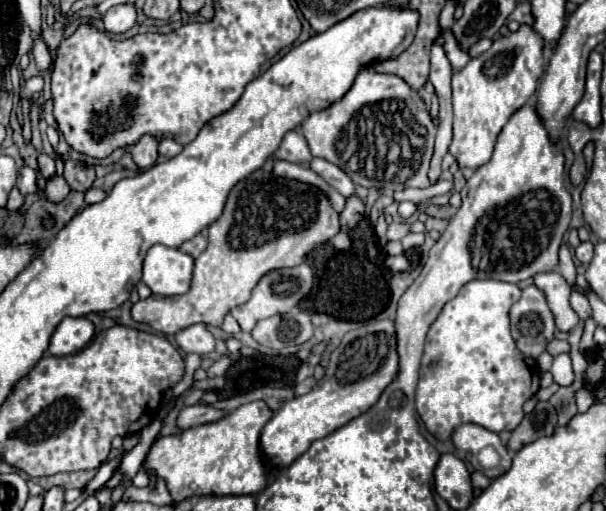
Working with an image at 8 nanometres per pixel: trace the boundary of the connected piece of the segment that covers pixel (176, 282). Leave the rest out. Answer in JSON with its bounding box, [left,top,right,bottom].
[142,245,194,295]

